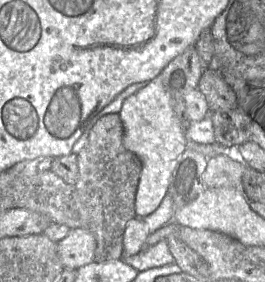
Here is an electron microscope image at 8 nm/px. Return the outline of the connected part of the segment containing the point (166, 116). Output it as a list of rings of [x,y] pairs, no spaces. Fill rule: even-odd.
[[[160,74],[124,101],[119,117],[123,124],[124,146],[142,163],[135,197],[135,213],[136,217],[144,218],[155,211],[166,195],[172,171],[187,147],[187,140]]]

